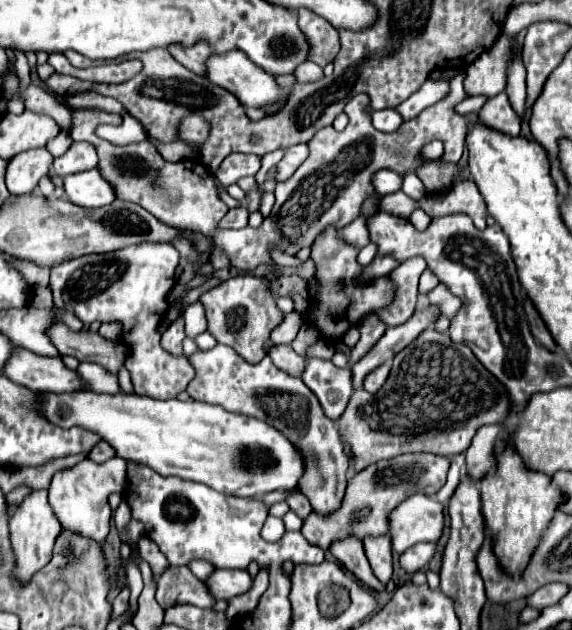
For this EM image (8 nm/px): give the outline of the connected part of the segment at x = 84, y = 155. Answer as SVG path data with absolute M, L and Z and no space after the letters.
M73 143L69 151L53 161L53 173L67 177L73 173L89 171L97 167L97 149L89 143Z

